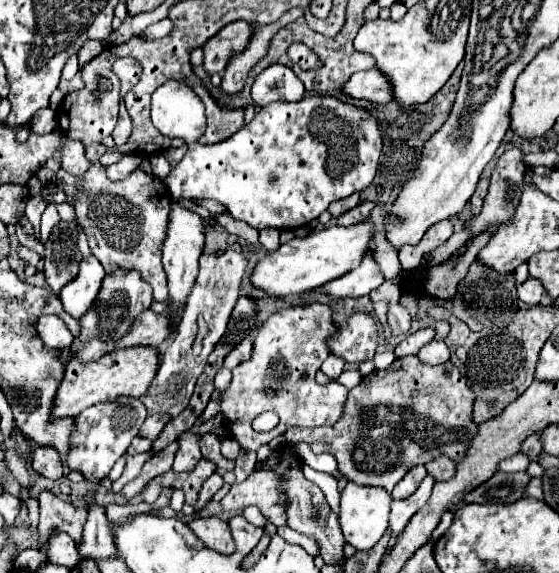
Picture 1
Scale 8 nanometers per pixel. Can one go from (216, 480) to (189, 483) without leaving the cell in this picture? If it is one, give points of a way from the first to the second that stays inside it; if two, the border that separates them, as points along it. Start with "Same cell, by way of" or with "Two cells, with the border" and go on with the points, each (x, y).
Two cells, with the border (193, 506), (197, 503), (201, 486), (215, 473)

